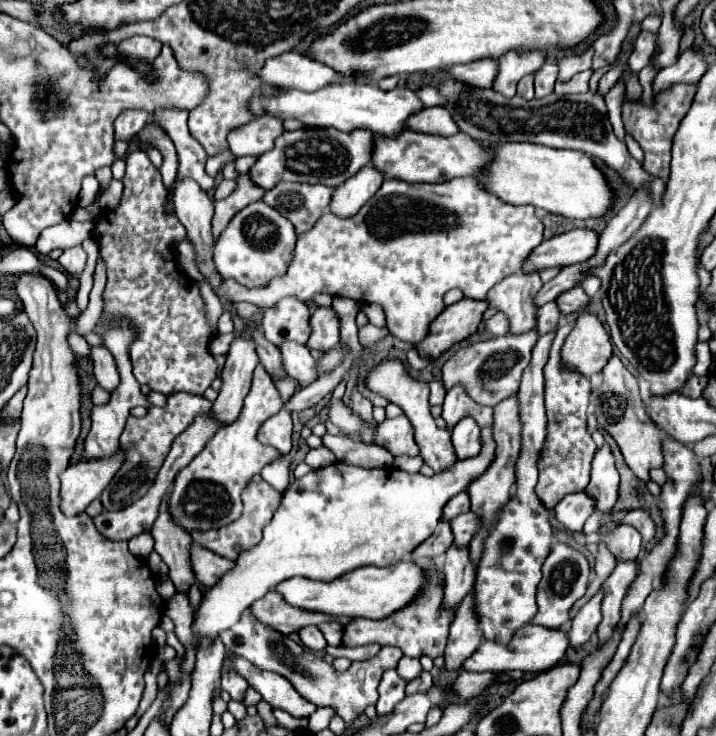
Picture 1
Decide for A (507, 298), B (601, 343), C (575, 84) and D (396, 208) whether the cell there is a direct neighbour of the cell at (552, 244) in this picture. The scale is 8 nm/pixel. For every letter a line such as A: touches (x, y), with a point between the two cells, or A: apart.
A: touches (529, 271)
B: apart
C: apart
D: touches (531, 253)

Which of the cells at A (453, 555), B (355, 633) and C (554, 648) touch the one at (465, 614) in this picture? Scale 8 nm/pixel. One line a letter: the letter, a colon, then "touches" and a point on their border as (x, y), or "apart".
A: touches (463, 597)
B: touches (448, 631)
C: touches (470, 654)

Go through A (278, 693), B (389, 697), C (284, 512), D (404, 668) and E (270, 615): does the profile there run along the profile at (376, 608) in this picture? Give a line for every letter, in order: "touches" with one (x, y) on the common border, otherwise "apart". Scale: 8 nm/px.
A: apart
B: apart
C: touches (341, 575)
D: apart
E: touches (309, 609)

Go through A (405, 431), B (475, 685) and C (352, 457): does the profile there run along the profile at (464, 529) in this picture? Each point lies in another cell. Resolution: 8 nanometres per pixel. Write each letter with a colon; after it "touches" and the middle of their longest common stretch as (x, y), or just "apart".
A: apart
B: apart
C: apart

